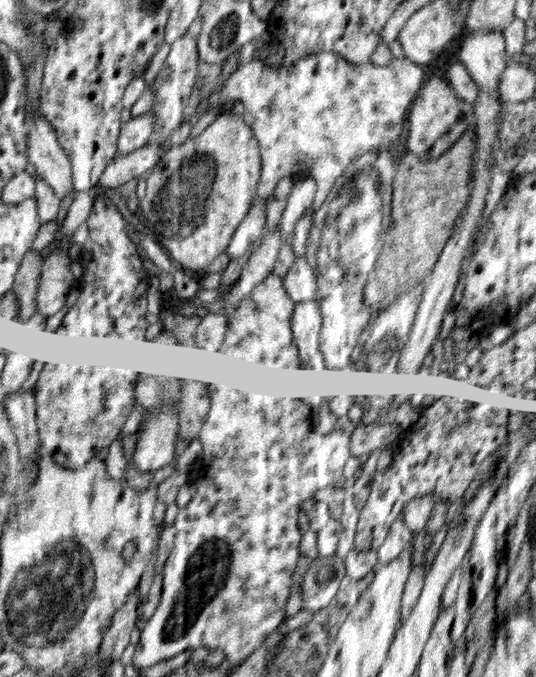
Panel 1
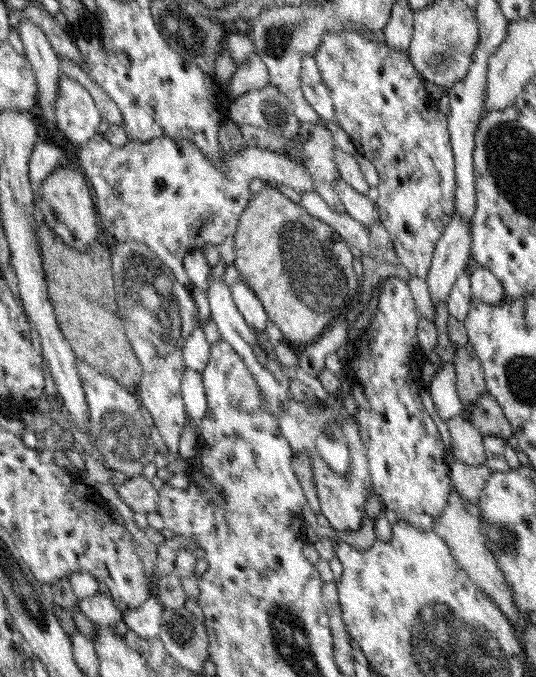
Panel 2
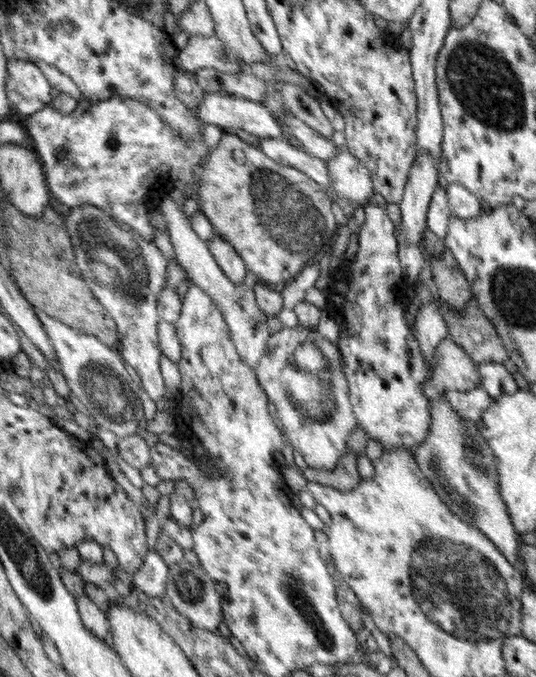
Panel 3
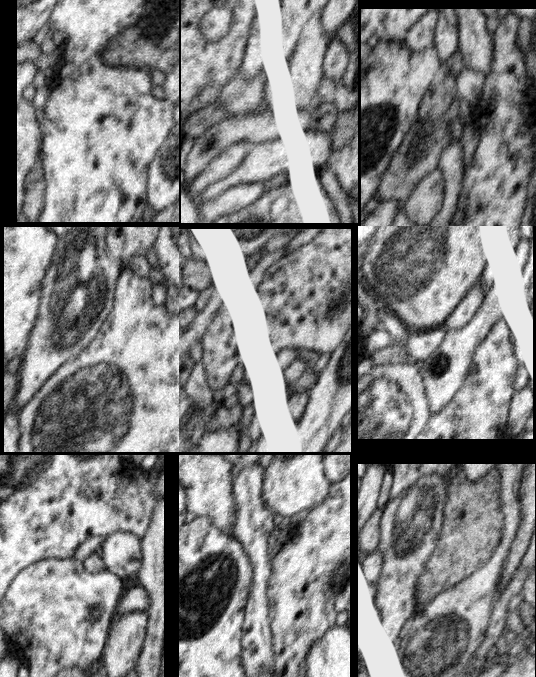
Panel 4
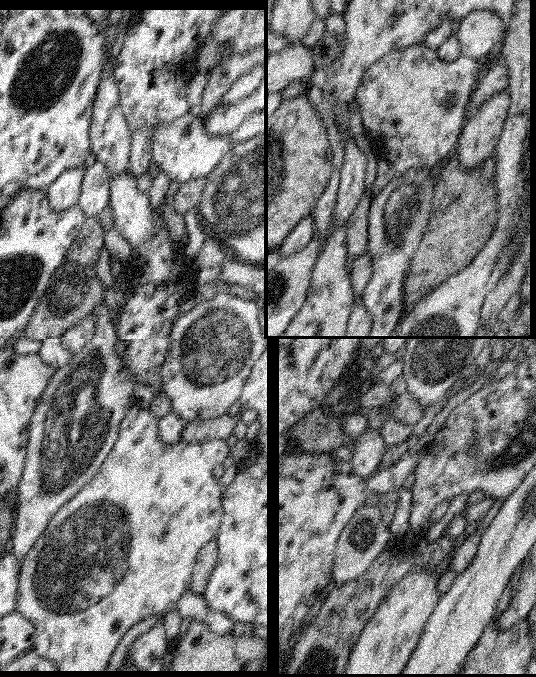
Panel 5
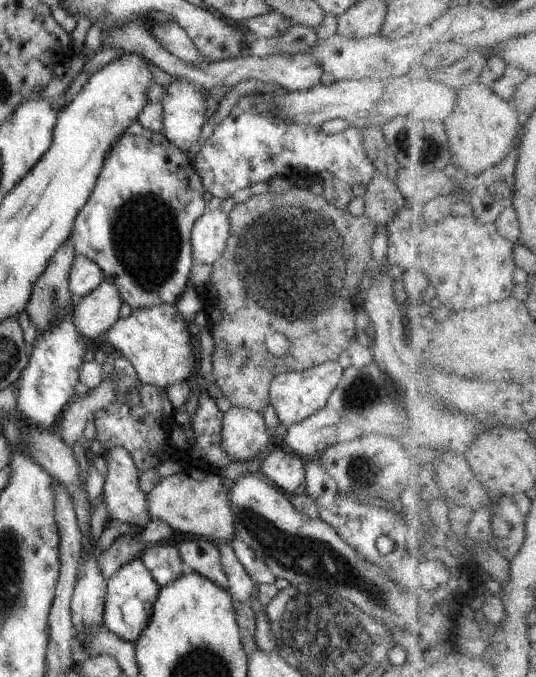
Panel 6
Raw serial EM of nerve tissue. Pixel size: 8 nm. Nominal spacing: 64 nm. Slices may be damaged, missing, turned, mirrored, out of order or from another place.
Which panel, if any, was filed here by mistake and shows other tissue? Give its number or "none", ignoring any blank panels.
6

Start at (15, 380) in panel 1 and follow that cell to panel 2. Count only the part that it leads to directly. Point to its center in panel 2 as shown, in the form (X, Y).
(466, 443)

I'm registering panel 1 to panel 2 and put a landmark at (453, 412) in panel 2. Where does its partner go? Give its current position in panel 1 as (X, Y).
(45, 305)

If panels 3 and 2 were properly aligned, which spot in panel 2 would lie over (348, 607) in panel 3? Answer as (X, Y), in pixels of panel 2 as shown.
(342, 657)

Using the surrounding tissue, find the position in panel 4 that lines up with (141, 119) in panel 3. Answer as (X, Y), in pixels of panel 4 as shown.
(25, 582)

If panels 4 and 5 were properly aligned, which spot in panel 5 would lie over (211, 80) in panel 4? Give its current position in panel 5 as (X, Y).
(220, 15)

